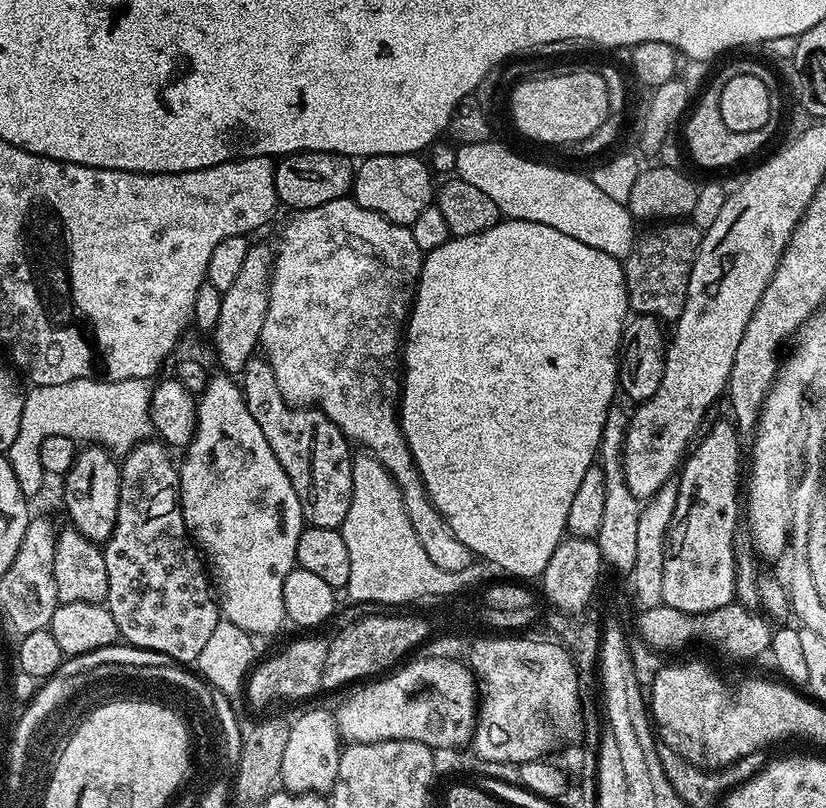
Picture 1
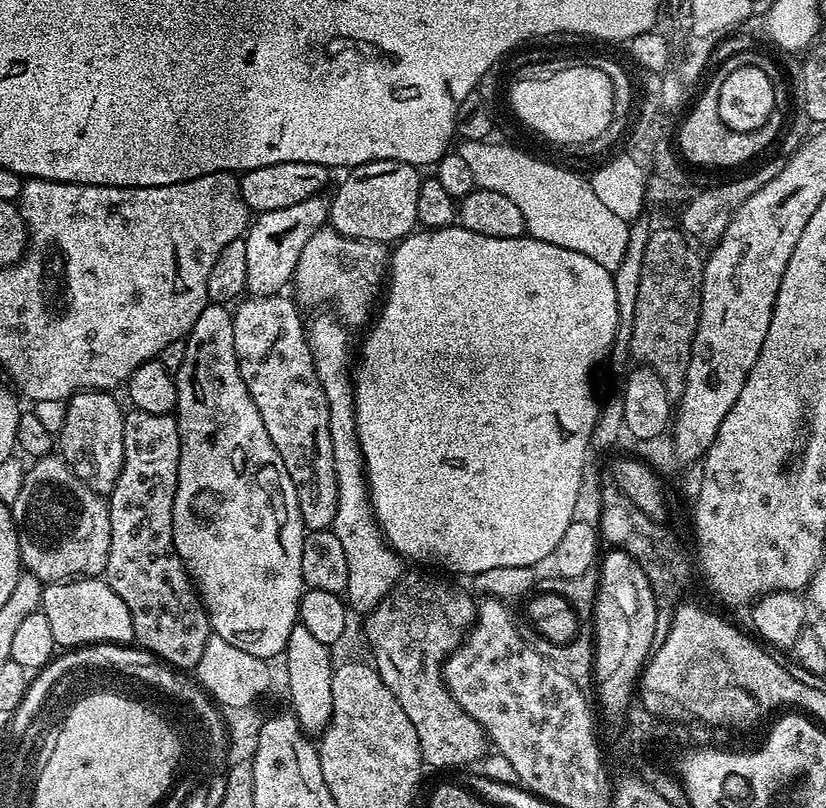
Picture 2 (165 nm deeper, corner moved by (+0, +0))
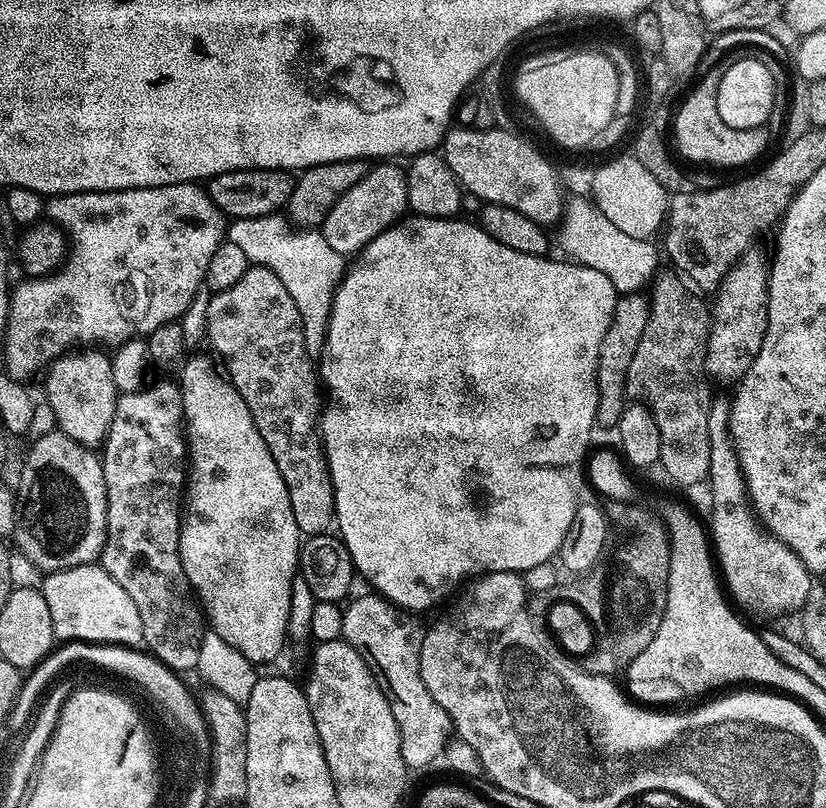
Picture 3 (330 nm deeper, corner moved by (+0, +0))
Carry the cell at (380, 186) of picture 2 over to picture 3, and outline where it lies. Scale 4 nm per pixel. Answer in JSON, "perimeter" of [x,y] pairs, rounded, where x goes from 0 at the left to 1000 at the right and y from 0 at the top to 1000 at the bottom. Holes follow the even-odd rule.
{"perimeter":[[[460,200],[456,208],[449,207],[447,213],[419,240],[414,240],[395,265],[390,286],[395,300],[400,300],[403,309],[409,309],[418,319],[435,314],[458,290],[462,290],[471,280],[479,276],[495,261],[494,241],[492,240],[492,213],[479,200]]]}

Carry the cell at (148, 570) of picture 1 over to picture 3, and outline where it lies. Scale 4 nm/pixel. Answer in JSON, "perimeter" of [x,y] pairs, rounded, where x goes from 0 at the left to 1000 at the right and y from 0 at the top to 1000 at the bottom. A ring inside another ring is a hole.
{"perimeter":[[[199,470],[195,475],[180,474],[166,485],[149,486],[142,494],[138,517],[133,522],[133,532],[126,542],[123,551],[123,568],[126,572],[126,590],[128,592],[128,616],[131,618],[131,635],[128,636],[128,666],[126,679],[121,682],[119,694],[121,702],[157,735],[162,750],[167,750],[167,760],[172,764],[172,785],[174,797],[183,811],[191,813],[200,824],[217,834],[226,834],[234,830],[240,819],[240,804],[245,804],[245,790],[249,781],[249,764],[245,756],[245,749],[237,741],[237,734],[232,731],[232,722],[225,715],[225,705],[220,700],[218,689],[218,655],[220,652],[220,615],[225,609],[225,526],[223,524],[223,490],[218,486],[217,474]]]}

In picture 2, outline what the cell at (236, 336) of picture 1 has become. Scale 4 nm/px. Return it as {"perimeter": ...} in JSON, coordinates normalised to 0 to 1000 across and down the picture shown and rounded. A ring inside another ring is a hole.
{"perimeter":[[[396,241],[377,243],[370,250],[356,250],[356,255],[341,255],[341,260],[327,260],[316,262],[301,276],[298,291],[294,293],[298,300],[298,358],[308,366],[332,366],[345,360],[351,348],[357,343],[361,319],[366,319],[366,309],[375,295],[386,282],[398,276],[397,254],[400,251]]]}

